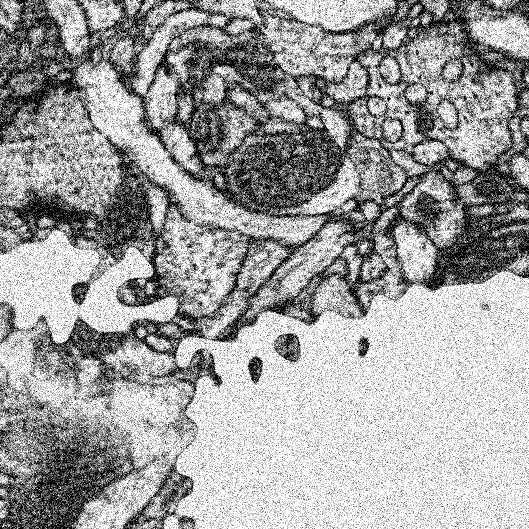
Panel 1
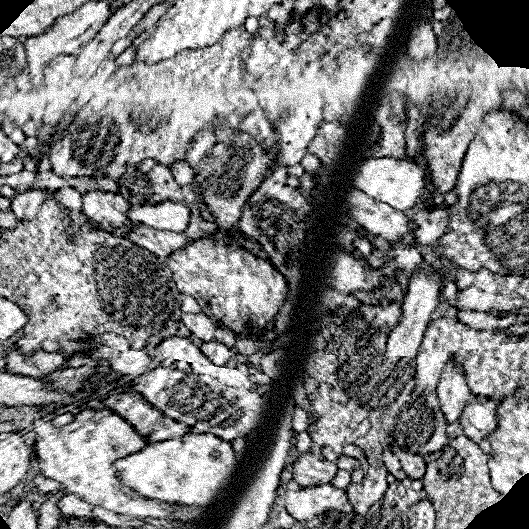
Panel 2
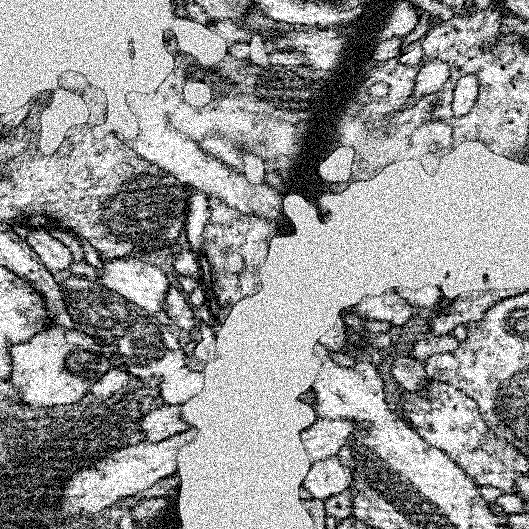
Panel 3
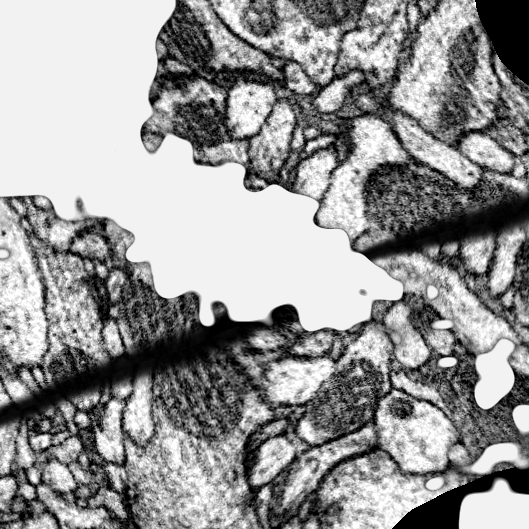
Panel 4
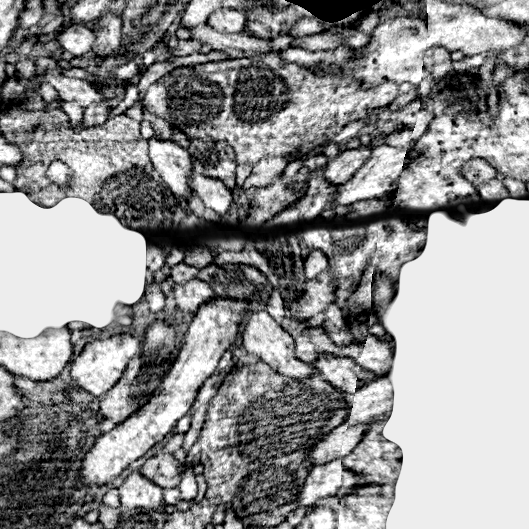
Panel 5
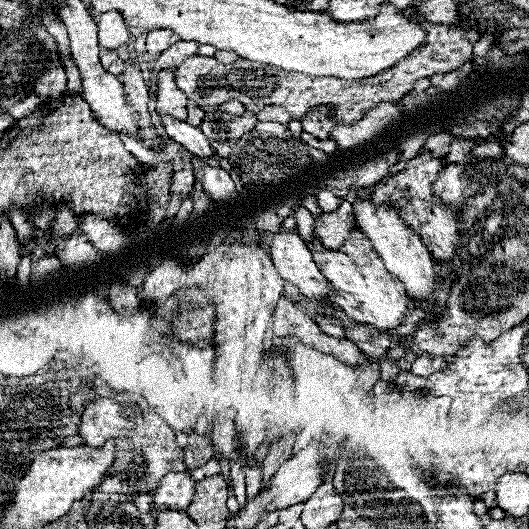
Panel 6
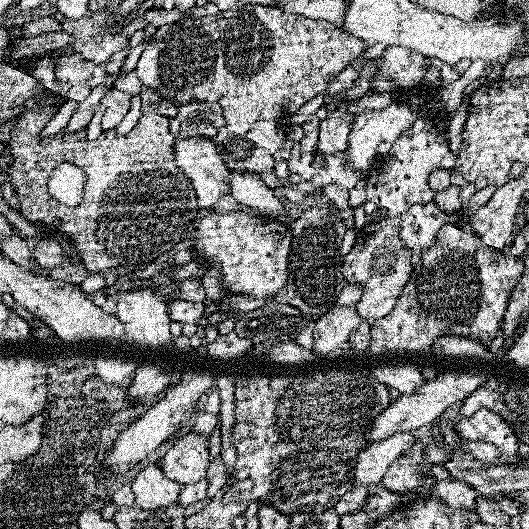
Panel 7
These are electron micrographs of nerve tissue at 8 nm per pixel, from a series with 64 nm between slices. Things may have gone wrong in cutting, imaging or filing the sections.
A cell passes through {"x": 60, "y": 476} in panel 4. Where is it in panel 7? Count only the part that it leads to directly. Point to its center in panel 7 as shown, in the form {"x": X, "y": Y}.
{"x": 74, "y": 4}

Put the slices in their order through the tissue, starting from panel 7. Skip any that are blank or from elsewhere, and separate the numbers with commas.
7, 5, 2, 4, 3, 1, 6

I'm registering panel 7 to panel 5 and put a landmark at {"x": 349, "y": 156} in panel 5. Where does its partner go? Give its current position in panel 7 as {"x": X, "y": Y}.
{"x": 338, "y": 118}

